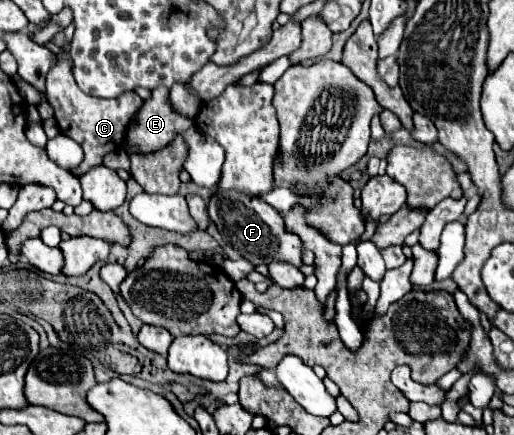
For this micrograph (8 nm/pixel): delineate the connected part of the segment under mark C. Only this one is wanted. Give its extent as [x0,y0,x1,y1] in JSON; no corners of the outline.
[46,60,142,178]

